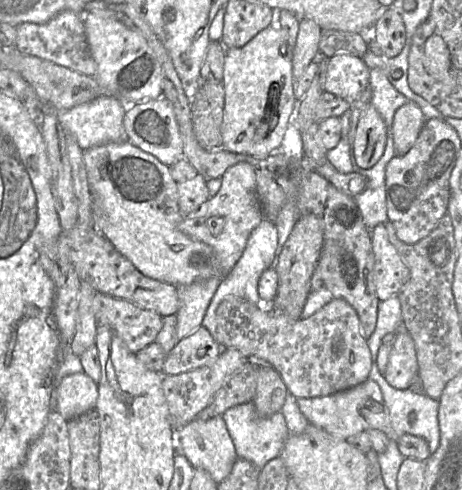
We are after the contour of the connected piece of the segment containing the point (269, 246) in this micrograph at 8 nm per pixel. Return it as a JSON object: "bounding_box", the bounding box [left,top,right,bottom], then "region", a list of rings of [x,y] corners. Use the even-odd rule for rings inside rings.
{"bounding_box":[201,218,278,338],"region":[[[264,218],[261,223],[251,231],[245,249],[232,269],[232,271],[223,278],[214,296],[212,297],[201,327],[208,330],[213,338],[216,338],[216,311],[218,306],[225,300],[243,300],[255,304],[260,302],[258,295],[258,281],[261,274],[273,266],[275,253],[278,247],[278,232],[273,221]]]}

